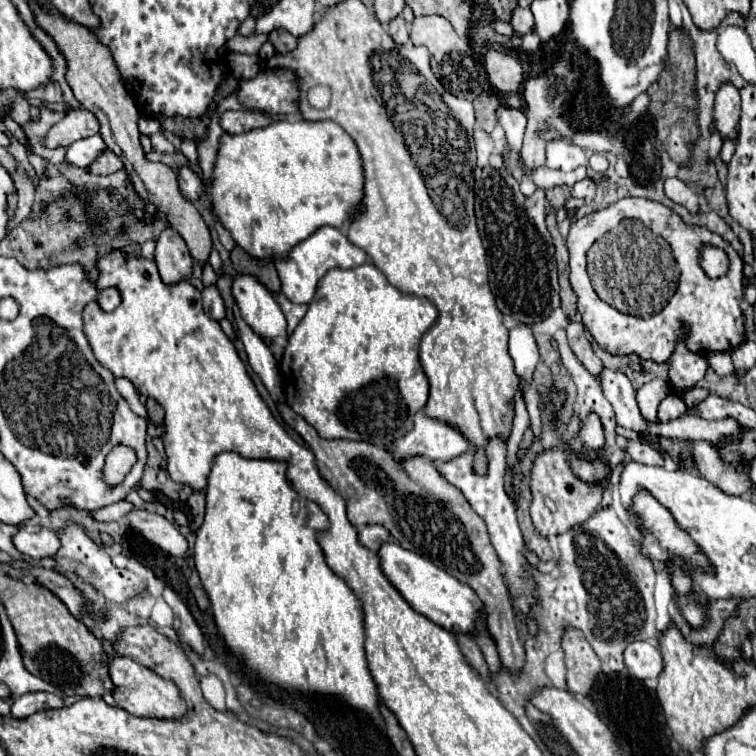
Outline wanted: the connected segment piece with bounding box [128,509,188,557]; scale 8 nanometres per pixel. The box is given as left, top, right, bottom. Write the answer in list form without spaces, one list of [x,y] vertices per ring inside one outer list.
[[[134,509],[128,515],[128,519],[136,531],[140,531],[150,543],[160,547],[162,551],[166,551],[174,557],[186,557],[188,541],[178,531],[178,527],[174,523],[170,523],[168,519],[164,519],[156,513],[148,513],[144,509]]]

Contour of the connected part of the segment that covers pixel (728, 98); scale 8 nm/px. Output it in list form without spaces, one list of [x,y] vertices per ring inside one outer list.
[[[722,83],[716,93],[714,105],[714,127],[730,137],[740,121],[740,91],[732,83]]]

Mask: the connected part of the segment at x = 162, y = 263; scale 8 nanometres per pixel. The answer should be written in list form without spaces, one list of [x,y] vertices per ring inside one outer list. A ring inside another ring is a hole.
[[[166,227],[156,241],[156,265],[164,283],[188,279],[192,273],[192,255],[174,227]]]

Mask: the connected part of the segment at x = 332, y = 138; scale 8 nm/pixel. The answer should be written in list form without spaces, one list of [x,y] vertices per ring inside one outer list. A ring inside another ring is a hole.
[[[272,121],[272,125],[264,127],[264,129],[254,129],[248,133],[240,133],[240,135],[222,135],[220,139],[220,149],[218,149],[218,159],[216,159],[216,167],[214,167],[214,177],[208,189],[208,197],[212,201],[212,209],[218,215],[218,219],[222,221],[222,225],[232,233],[234,241],[248,251],[252,257],[256,259],[266,259],[266,257],[286,257],[288,251],[298,245],[300,241],[304,241],[306,237],[310,237],[318,227],[322,225],[332,225],[332,227],[340,227],[344,223],[344,219],[348,217],[348,213],[352,215],[354,209],[360,203],[362,197],[362,161],[356,149],[356,143],[344,133],[344,129],[340,129],[334,121]]]

